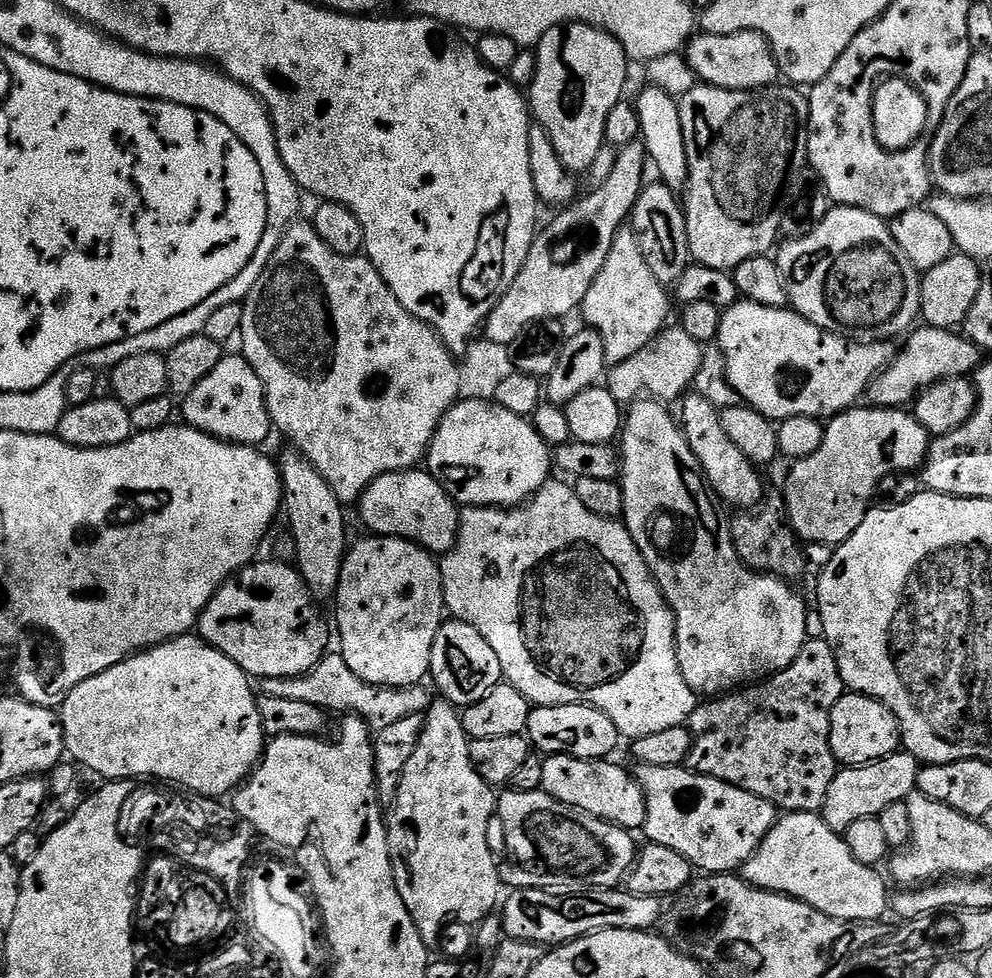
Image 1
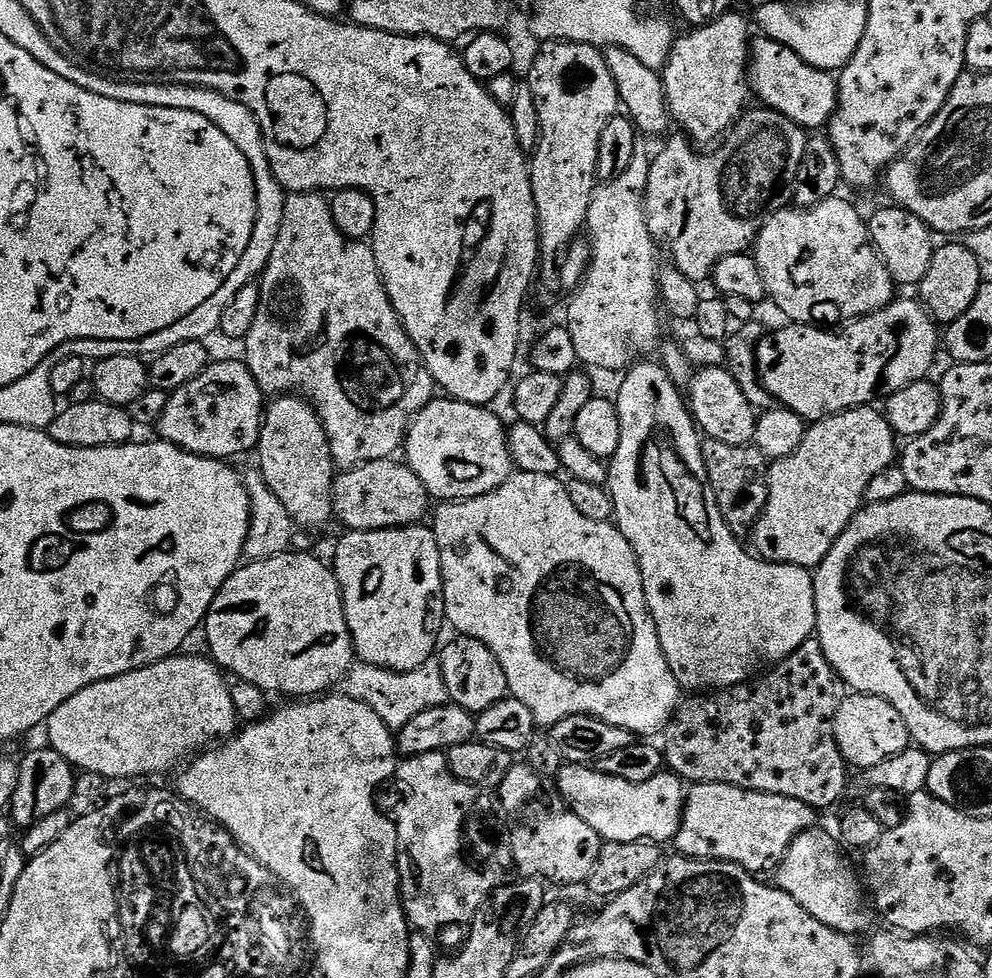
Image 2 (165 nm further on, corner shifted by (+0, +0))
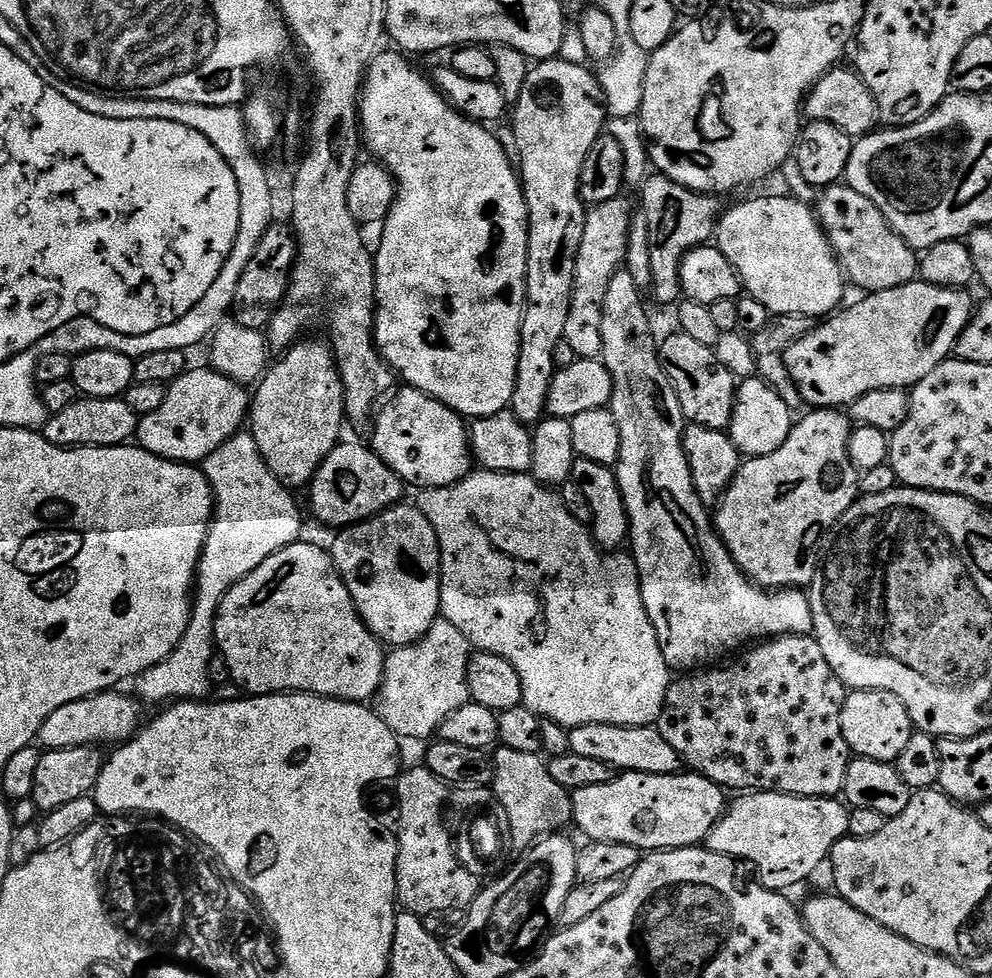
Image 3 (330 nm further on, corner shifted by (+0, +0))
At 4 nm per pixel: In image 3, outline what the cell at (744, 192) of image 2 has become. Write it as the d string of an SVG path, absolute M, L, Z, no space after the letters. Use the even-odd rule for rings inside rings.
M652 174L643 181L644 208L642 215L650 226L650 270L652 287L650 296L660 304L681 303L680 267L686 254L695 248L705 247L715 237L722 207L715 195L692 192L678 186L662 175Z

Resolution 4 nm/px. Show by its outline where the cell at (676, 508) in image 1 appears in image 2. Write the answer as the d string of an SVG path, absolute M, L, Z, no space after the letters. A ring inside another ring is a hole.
M637 362L623 373L622 379L624 381L620 384L620 393L614 396L614 403L618 410L618 422L622 426L622 438L618 442L618 450L611 458L608 464L608 483L606 485L609 492L612 493L612 501L614 502L614 523L624 537L630 542L630 546L634 550L634 554L638 558L638 566L642 574L642 586L646 594L646 602L650 614L654 618L654 626L658 630L658 642L662 646L662 654L666 654L666 666L670 666L670 670L674 674L674 678L680 683L681 689L687 690L692 694L708 694L713 690L723 690L726 688L733 688L739 684L747 684L749 680L753 679L761 670L767 670L774 664L780 664L790 654L794 654L794 650L798 650L808 640L813 639L816 631L816 586L814 583L814 576L809 569L799 568L798 566L790 566L789 564L772 564L769 560L761 560L759 556L753 554L747 547L743 548L741 537L735 536L730 530L730 526L726 526L726 522L722 518L722 514L718 510L718 502L714 498L714 490L708 485L708 475L706 474L706 462L702 458L702 450L700 445L702 443L701 433L696 427L696 421L692 418L692 413L686 403L685 397L682 395L681 389L674 386L674 382L670 382L670 378L666 374L666 370L660 367L659 363L652 362L652 364L644 364L648 362Z

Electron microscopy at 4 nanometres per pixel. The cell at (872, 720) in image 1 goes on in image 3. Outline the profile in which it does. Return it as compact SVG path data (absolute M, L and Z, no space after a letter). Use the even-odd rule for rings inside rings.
M873 688L849 691L840 708L840 717L842 718L842 738L846 738L849 753L853 757L861 756L887 764L893 763L898 758L898 754L902 754L902 749L910 743L914 731L910 714L906 710L906 706L902 706L900 699L894 694L879 692Z

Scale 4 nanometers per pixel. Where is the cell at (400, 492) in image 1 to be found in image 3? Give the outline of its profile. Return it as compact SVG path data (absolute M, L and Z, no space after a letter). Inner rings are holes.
M341 442L322 462L310 485L312 512L332 530L348 528L393 508L405 499L406 485L371 447Z

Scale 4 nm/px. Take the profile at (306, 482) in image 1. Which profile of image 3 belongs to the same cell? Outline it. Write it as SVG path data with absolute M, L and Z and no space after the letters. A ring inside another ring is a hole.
M308 339L293 344L277 359L281 360L276 365L273 363L264 372L250 400L250 431L254 442L258 442L258 450L266 466L270 466L270 474L274 474L274 478L278 478L289 490L297 490L303 484L304 487L311 485L324 459L341 443L340 427L346 424L344 387L332 349L323 339Z

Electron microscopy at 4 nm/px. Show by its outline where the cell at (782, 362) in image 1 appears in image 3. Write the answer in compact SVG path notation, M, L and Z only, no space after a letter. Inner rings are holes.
M917 278L894 290L865 295L865 300L858 301L853 308L845 307L837 311L823 322L817 323L805 336L798 338L798 342L794 342L794 346L790 346L784 355L786 370L794 386L798 386L805 405L813 409L840 410L851 406L858 398L862 398L862 394L870 394L870 390L910 390L922 382L930 370L934 370L955 353L958 338L962 330L966 330L974 311L974 303L968 294L962 288L943 288L925 284Z

